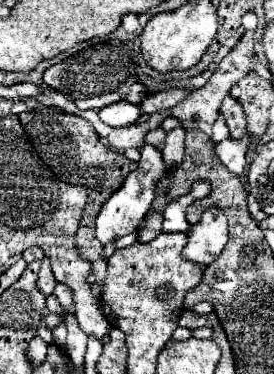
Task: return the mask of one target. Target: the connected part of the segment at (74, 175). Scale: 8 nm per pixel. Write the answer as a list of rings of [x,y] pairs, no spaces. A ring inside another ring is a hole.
[[[48,107],[40,111],[26,111],[20,113],[20,123],[24,127],[24,131],[28,133],[34,149],[38,151],[38,155],[42,157],[42,161],[66,183],[76,183],[76,185],[84,185],[88,189],[88,203],[86,209],[82,213],[80,225],[78,225],[78,233],[76,233],[76,247],[78,253],[90,261],[90,269],[92,269],[92,277],[96,279],[92,283],[92,293],[96,297],[102,295],[102,287],[104,287],[104,279],[106,279],[106,259],[102,255],[102,243],[94,237],[94,219],[98,215],[98,209],[102,205],[102,201],[106,201],[106,197],[110,197],[110,193],[114,189],[118,189],[118,185],[122,185],[124,177],[136,167],[134,161],[130,161],[124,153],[104,147],[100,143],[98,133],[94,133],[94,127],[90,125],[90,121],[78,117],[78,115],[70,115],[64,113],[60,109]]]

